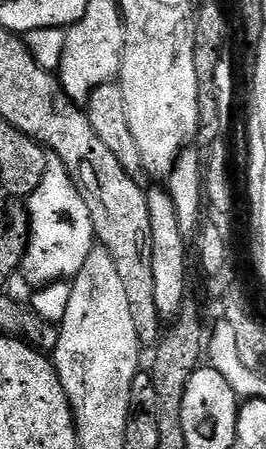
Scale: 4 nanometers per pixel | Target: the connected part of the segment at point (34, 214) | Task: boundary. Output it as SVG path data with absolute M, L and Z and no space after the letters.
M48 156L44 178L41 179L40 186L26 198L25 204L31 220L31 234L23 256L21 277L24 277L31 287L74 279L81 267L85 267L85 259L89 259L97 242L89 207L79 194L79 188L76 187L71 173L59 157Z

